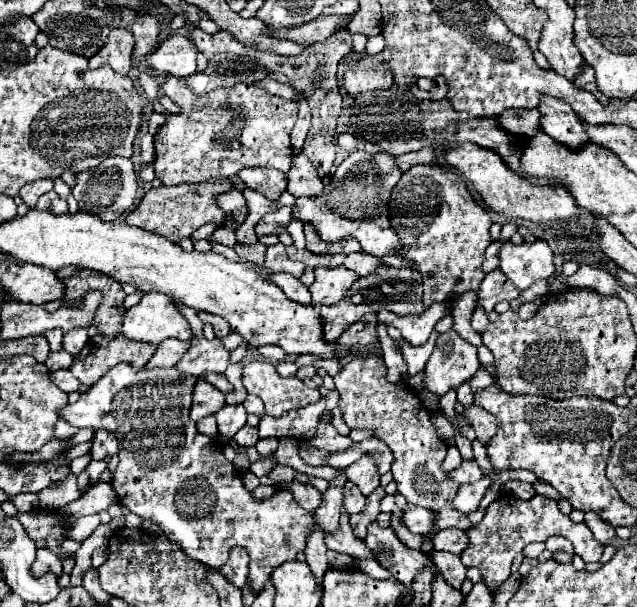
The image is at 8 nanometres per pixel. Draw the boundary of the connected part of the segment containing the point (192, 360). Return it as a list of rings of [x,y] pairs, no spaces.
[[[173,301],[175,306],[179,308],[179,311],[185,316],[185,319],[189,322],[191,330],[193,330],[193,342],[191,347],[185,356],[179,360],[179,368],[185,372],[185,374],[191,374],[191,376],[201,376],[205,372],[225,372],[227,370],[227,364],[229,364],[229,358],[231,358],[231,350],[227,350],[223,346],[221,340],[205,340],[202,332],[202,322],[198,317],[198,312],[189,308],[183,304],[178,304]]]

